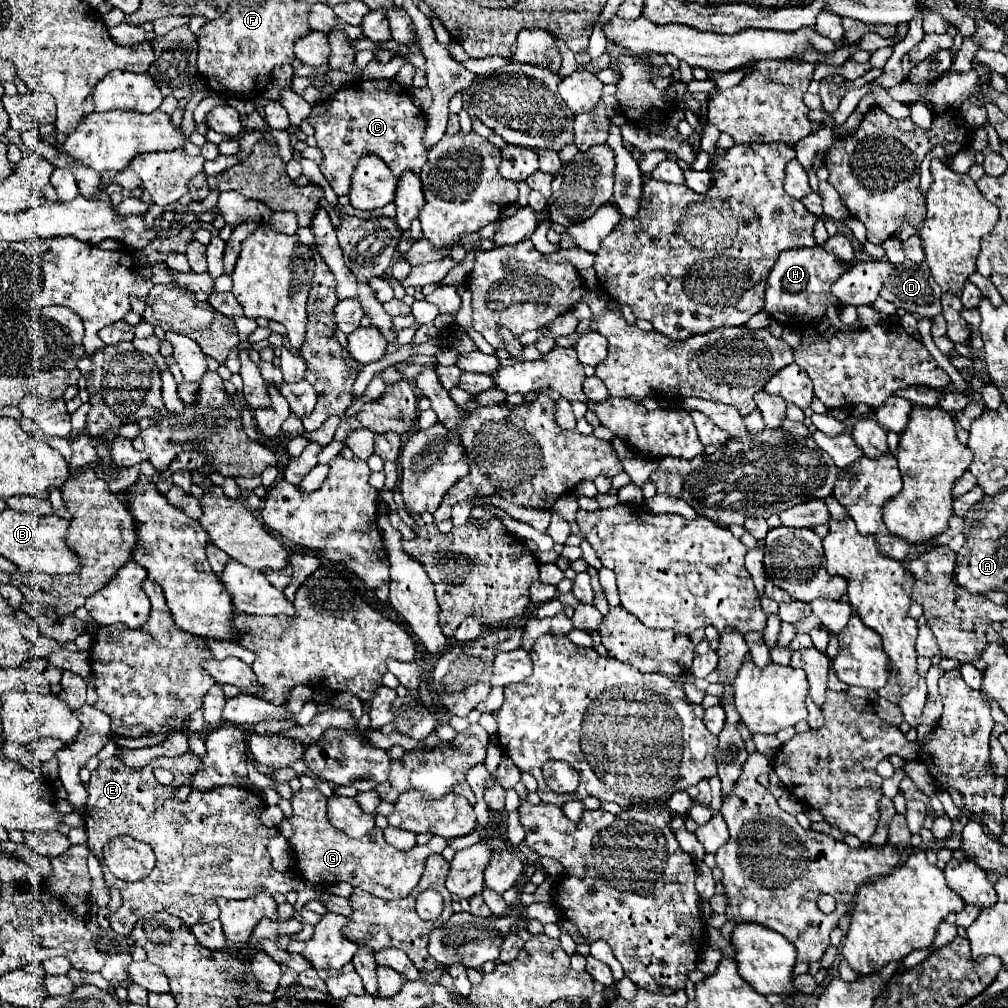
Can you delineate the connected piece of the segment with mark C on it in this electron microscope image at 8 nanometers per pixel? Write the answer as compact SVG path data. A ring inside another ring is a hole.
M381 79L339 89L333 101L315 103L307 121L313 125L317 147L323 151L321 173L335 195L349 193L351 173L359 163L359 157L365 157L367 153L381 157L395 177L401 177L407 169L419 173L427 161L427 149L421 141L427 125L425 113L415 107L411 93L395 79Z

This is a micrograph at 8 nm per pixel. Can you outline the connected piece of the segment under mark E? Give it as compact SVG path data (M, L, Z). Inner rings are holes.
M193 751L173 757L171 761L161 757L147 765L147 769L127 769L119 757L111 757L101 761L97 771L91 773L89 783L85 783L89 793L83 815L85 829L89 847L101 865L105 867L103 847L115 835L143 839L157 855L153 875L147 875L137 883L115 879L105 867L107 887L115 887L123 895L121 907L109 917L113 931L121 935L129 935L135 921L147 913L167 911L183 919L187 925L209 923L219 917L217 897L247 899L257 893L285 895L297 889L297 877L293 873L275 871L271 857L267 857L267 839L277 833L277 829L265 829L265 825L261 825L259 815L265 809L265 801L259 795L243 787L225 785L215 787L205 795L195 791L187 801L173 799L173 793L183 781L189 781L187 777L199 767L201 761ZM155 767L173 771L175 779L169 787L155 779Z

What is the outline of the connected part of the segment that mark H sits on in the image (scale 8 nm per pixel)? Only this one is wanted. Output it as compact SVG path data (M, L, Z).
M821 245L811 249L787 249L775 261L765 289L765 311L787 329L803 331L825 317L827 307L841 307L841 301L831 293L831 285L849 271L851 265L841 263L833 253L827 253Z

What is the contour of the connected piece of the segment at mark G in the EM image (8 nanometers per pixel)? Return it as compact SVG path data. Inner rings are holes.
M319 789L295 791L291 805L293 815L289 817L289 823L293 825L293 835L289 837L289 847L297 865L301 861L307 863L307 881L315 887L329 887L337 881L345 881L381 899L401 899L419 883L425 857L432 853L441 854L447 846L447 840L434 835L425 845L415 845L411 851L399 851L385 841L381 829L373 829L359 839L347 837L347 833L333 829L327 821L327 797Z

